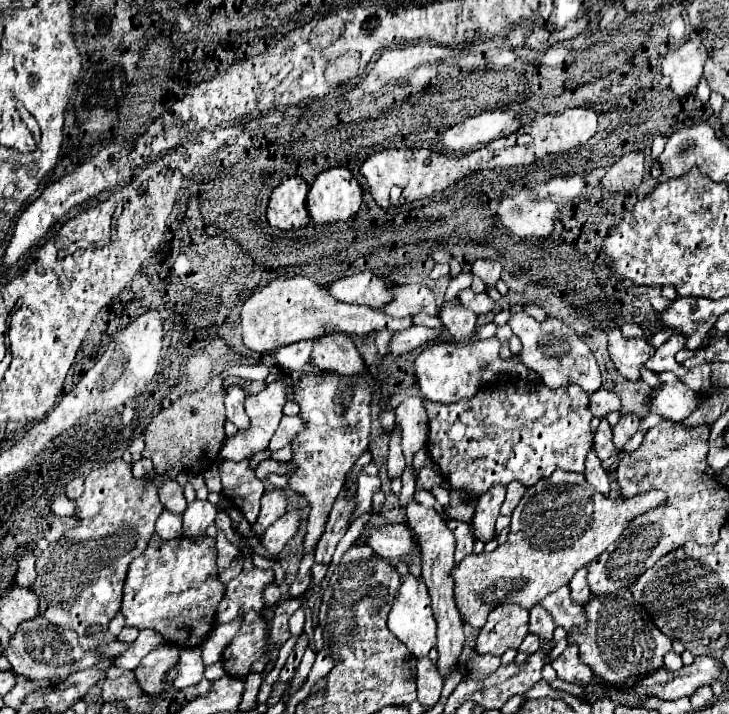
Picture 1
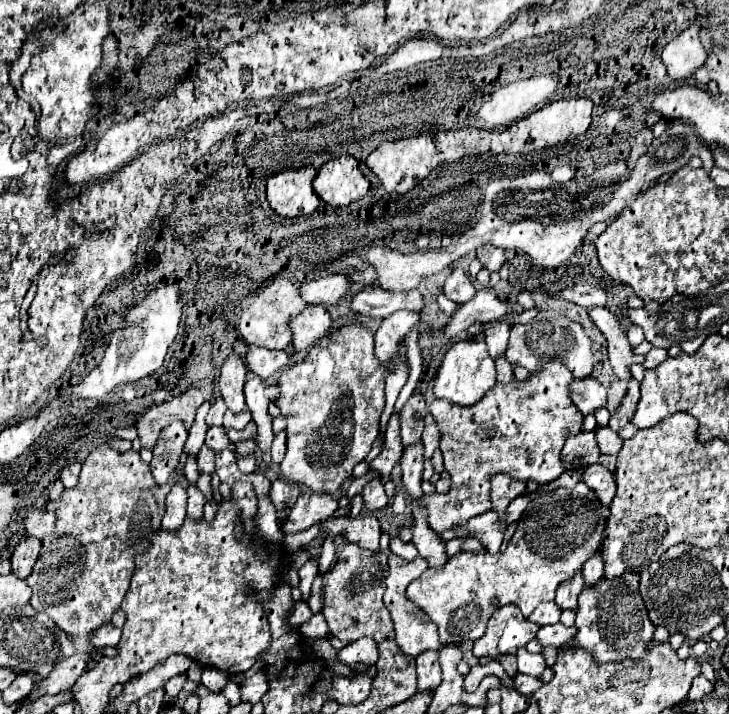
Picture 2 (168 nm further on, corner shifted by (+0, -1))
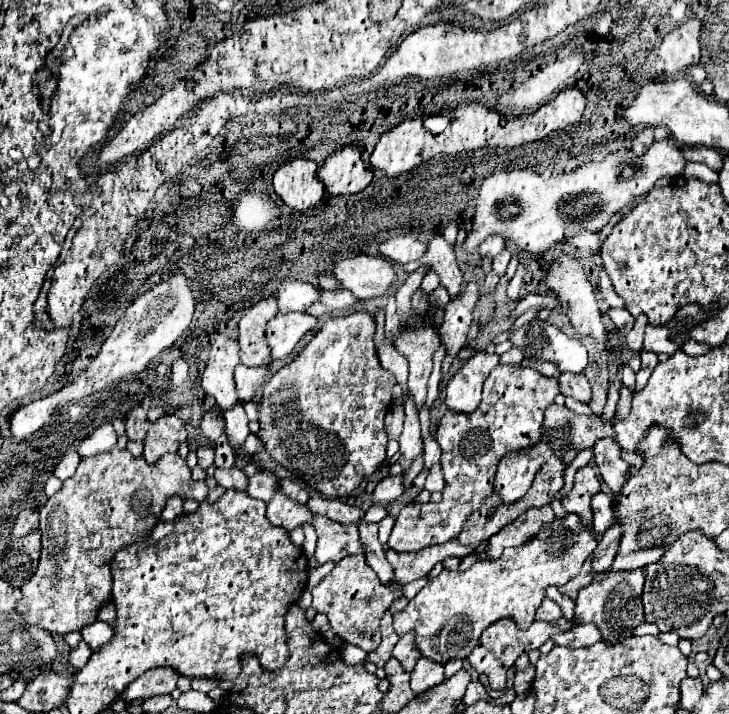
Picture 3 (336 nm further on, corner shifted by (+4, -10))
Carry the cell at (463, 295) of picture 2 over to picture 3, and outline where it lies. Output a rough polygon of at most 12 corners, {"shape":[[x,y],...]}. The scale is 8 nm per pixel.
{"shape":[[442,235],[430,241],[424,257],[408,263],[408,273],[428,267],[452,299],[462,293],[462,271],[452,245]]}

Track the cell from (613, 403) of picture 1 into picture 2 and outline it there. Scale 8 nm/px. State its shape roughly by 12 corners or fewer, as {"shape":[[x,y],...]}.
{"shape":[[592,376],[570,380],[582,414],[606,404],[606,388]]}

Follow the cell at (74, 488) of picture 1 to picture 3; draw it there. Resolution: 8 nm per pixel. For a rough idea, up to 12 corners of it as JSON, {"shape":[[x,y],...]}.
{"shape":[[70,451],[56,465],[54,475],[60,481],[72,477],[80,455]]}

